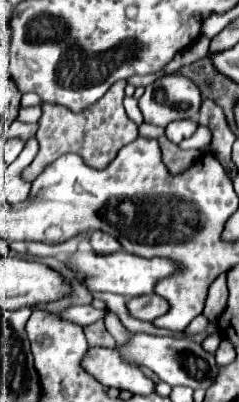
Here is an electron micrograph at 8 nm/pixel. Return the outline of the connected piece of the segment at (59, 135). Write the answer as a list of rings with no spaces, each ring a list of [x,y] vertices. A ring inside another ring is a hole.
[[[119,80],[115,82],[103,98],[99,98],[95,104],[85,108],[83,112],[73,112],[61,104],[43,104],[43,116],[39,118],[39,130],[37,130],[37,140],[39,140],[39,152],[35,160],[23,170],[23,178],[31,182],[41,174],[45,166],[49,166],[55,158],[59,158],[65,152],[75,152],[79,154],[91,168],[105,168],[115,156],[117,150],[133,138],[137,138],[137,124],[129,120],[123,108],[123,90],[127,82]]]

